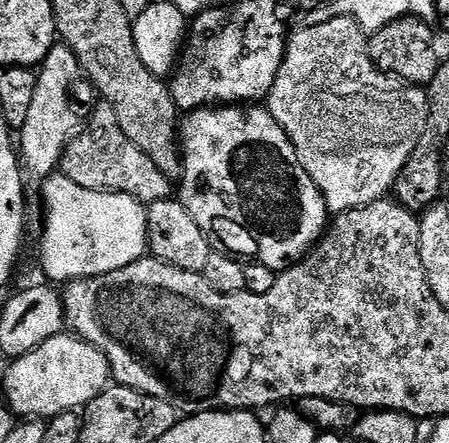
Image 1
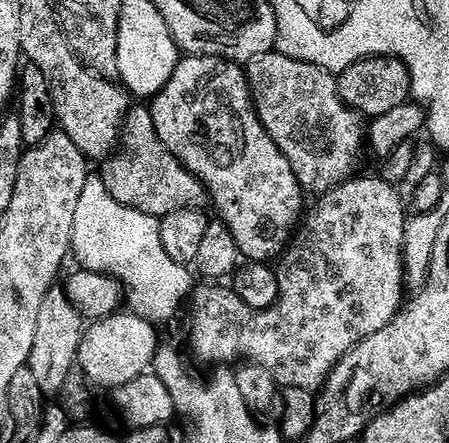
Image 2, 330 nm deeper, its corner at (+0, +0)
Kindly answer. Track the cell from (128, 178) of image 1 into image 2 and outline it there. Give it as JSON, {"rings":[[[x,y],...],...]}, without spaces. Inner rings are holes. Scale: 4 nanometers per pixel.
{"rings":[[[129,107],[124,117],[124,126],[120,133],[118,147],[111,156],[103,161],[102,179],[106,190],[122,202],[142,214],[162,217],[174,214],[174,210],[191,208],[207,209],[210,197],[203,182],[181,162],[158,138],[154,126],[151,107]]]}

